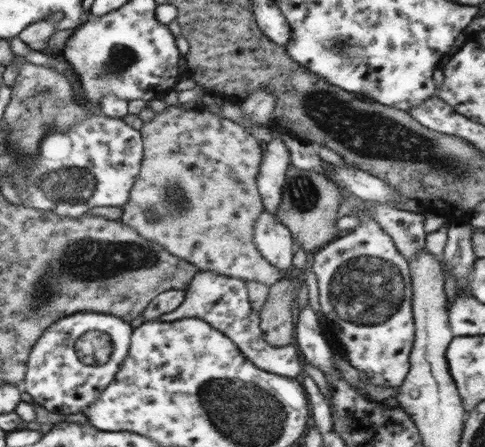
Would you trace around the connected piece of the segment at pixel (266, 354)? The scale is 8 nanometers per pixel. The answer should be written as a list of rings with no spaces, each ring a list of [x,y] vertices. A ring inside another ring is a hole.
[[[199,271],[185,291],[184,302],[176,310],[159,316],[158,321],[169,323],[185,318],[202,319],[232,340],[256,368],[294,379],[303,372],[298,359],[298,350],[294,345],[275,347],[264,340],[259,327],[260,313],[250,304],[245,280],[221,276],[216,272]]]

